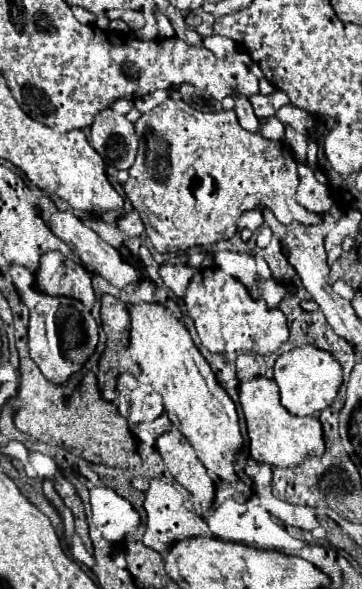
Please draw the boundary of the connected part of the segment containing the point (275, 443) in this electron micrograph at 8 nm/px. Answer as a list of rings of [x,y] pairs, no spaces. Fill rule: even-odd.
[[[256,375],[246,381],[238,381],[238,399],[246,417],[246,429],[250,439],[250,457],[270,467],[296,467],[306,455],[320,455],[324,443],[320,437],[320,423],[316,417],[290,415],[278,401],[278,385],[270,377]]]

